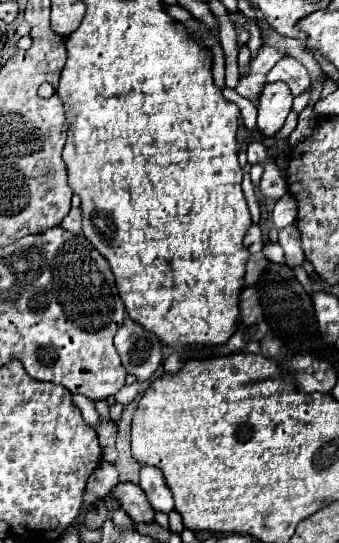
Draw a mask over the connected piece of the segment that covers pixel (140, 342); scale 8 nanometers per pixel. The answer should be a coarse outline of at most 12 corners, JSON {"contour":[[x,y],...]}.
{"contour":[[125,319],[115,349],[125,371],[151,379],[161,363],[161,343]]}

